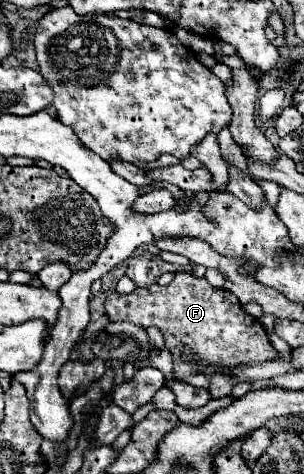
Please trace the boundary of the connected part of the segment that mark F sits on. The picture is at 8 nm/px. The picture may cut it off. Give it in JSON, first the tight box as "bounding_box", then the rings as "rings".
{"bounding_box":[106,271,278,399],"rings":[[[178,271],[170,285],[154,284],[137,288],[128,295],[112,293],[106,299],[106,313],[110,321],[130,321],[144,329],[150,325],[158,327],[172,357],[178,355],[178,343],[186,343],[186,347],[190,347],[198,359],[206,359],[206,363],[218,363],[218,371],[214,371],[214,375],[206,375],[206,371],[194,371],[190,363],[174,359],[176,379],[188,381],[194,375],[204,375],[210,381],[208,389],[212,399],[222,399],[232,393],[230,379],[222,375],[222,367],[238,367],[238,363],[260,363],[278,357],[262,323],[242,309],[236,295],[230,295],[230,291],[218,291],[204,277],[198,279],[186,271]]]}

